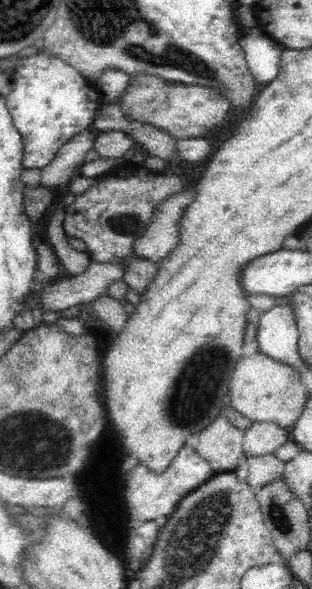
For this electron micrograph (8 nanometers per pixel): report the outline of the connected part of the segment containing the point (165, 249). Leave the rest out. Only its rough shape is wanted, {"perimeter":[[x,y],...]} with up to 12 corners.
{"perimeter":[[196,189],[159,204],[134,258],[158,264],[181,240],[182,210]]}

